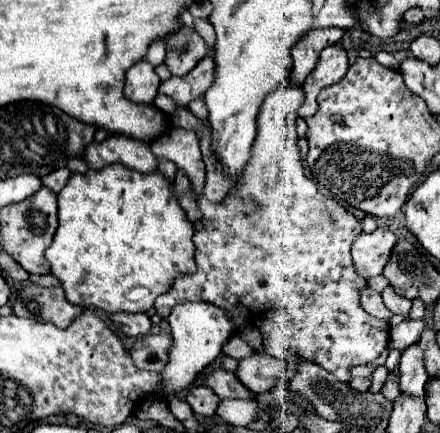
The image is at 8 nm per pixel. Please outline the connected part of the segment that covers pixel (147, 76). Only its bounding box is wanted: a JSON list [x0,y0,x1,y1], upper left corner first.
[124,59,160,105]

